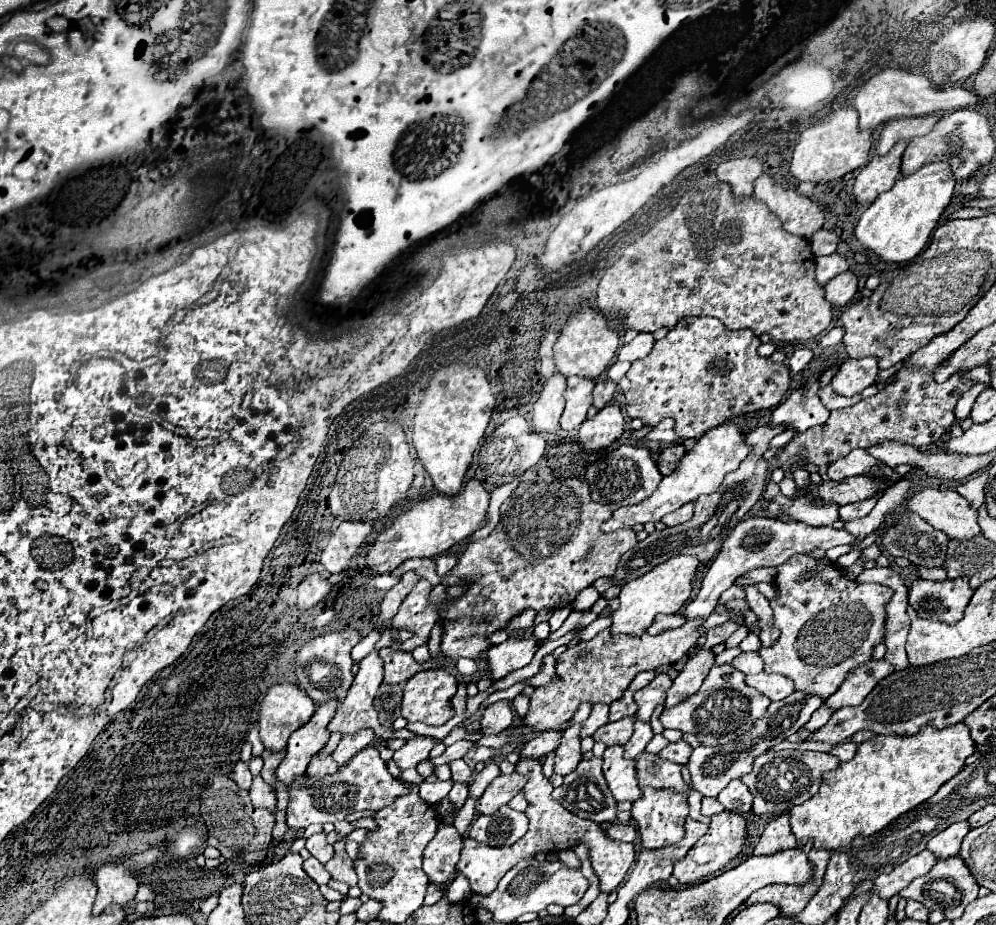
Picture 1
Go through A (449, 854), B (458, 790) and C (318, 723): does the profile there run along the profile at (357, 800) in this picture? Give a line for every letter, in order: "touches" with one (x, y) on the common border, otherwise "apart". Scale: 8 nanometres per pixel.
A: apart
B: apart
C: touches (294, 778)

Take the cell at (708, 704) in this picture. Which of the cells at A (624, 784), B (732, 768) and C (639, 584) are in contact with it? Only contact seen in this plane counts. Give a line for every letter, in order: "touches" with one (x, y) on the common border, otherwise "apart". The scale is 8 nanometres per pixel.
A: apart
B: touches (742, 734)
C: apart

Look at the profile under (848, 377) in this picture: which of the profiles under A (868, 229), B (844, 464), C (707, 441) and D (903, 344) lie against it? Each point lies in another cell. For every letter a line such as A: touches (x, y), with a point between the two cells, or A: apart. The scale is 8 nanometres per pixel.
A: apart
B: apart
C: apart
D: touches (869, 356)

